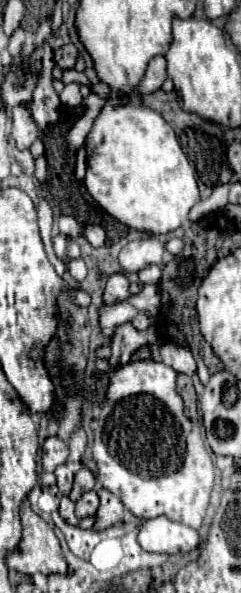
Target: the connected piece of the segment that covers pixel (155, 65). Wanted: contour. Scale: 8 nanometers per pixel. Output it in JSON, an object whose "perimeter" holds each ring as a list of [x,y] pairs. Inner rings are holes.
{"perimeter":[[[156,55],[150,63],[148,63],[148,69],[146,69],[146,75],[144,79],[140,81],[138,85],[138,93],[146,95],[146,93],[154,93],[162,87],[166,79],[166,59],[162,55]]]}

